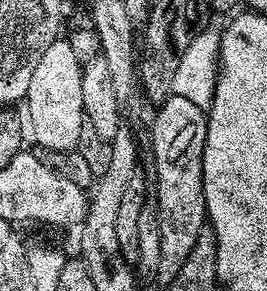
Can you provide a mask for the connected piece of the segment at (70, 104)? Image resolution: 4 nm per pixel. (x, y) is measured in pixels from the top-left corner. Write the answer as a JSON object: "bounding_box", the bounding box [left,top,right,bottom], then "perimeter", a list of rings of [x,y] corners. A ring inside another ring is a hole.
{"bounding_box":[27,38,85,152],"perimeter":[[[59,38],[47,46],[43,58],[39,58],[39,66],[35,66],[35,74],[31,74],[31,86],[27,103],[31,110],[31,126],[33,127],[33,140],[41,143],[42,149],[50,148],[56,152],[71,152],[76,149],[79,142],[79,130],[83,130],[85,111],[83,110],[83,86],[81,74],[83,64],[77,60],[68,39]]]}

